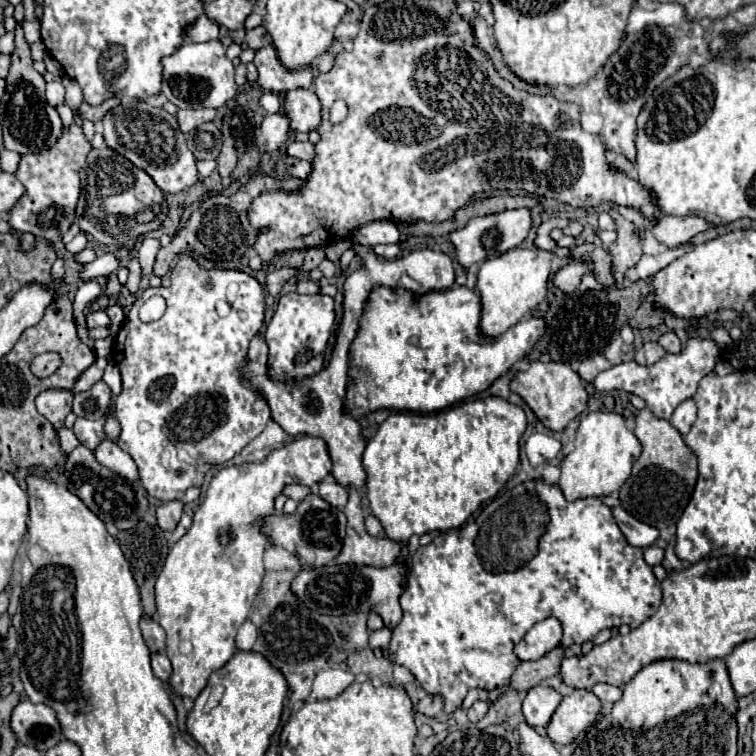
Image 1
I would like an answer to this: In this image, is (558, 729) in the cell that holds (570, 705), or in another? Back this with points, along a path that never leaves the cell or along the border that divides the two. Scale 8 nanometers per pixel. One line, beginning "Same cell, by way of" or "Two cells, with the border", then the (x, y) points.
Same cell, by way of (566, 719)

